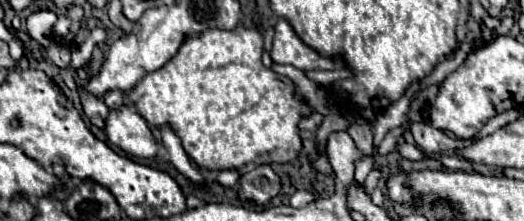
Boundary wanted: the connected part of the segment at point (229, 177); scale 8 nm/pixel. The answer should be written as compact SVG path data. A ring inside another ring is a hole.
M224 169L224 171L220 171L218 173L218 177L216 177L216 181L218 183L222 183L222 185L226 185L226 187L234 187L234 185L238 185L238 181L240 181L240 171L236 171L236 169Z

